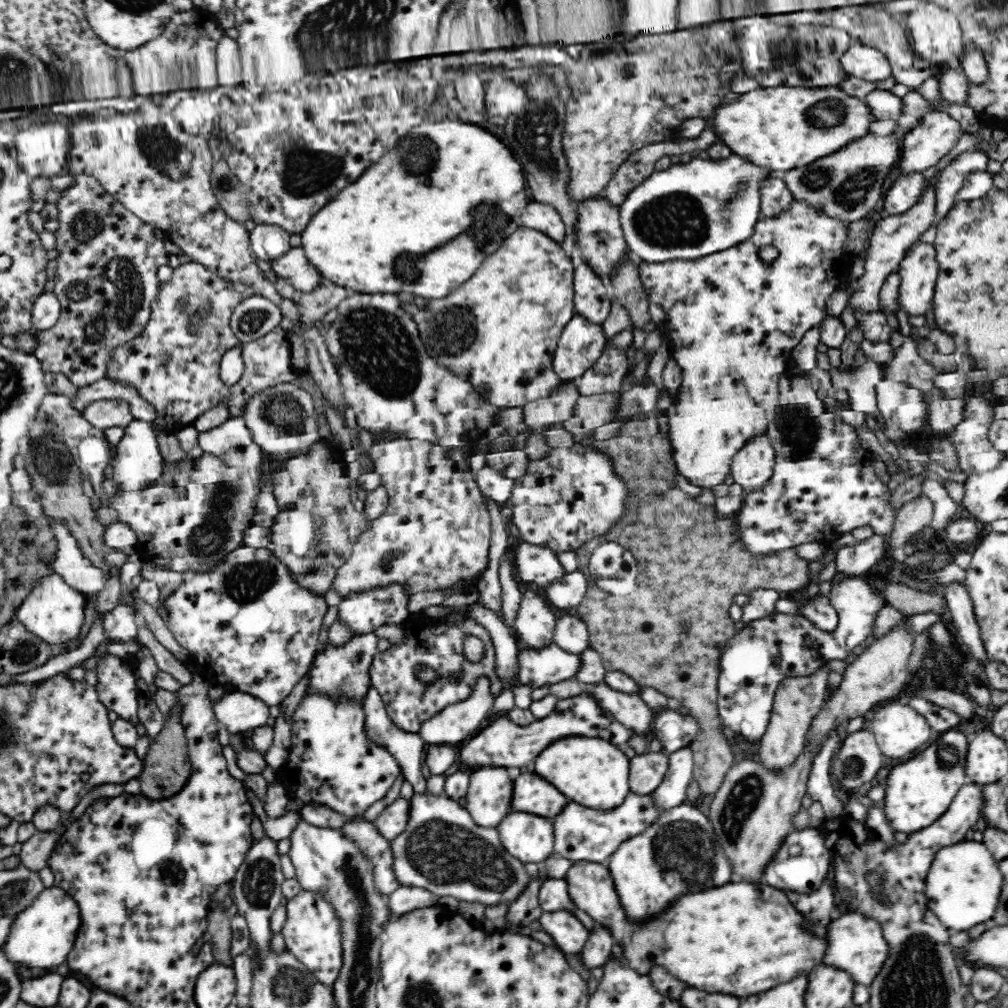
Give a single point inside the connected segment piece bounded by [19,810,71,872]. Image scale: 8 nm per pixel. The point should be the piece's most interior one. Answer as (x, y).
(35, 851)

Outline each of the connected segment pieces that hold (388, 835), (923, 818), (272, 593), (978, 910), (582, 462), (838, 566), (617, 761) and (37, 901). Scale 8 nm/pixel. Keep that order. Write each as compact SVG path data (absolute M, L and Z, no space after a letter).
M398 797L371 822L374 825L375 831L382 838L391 841L397 834L400 834L404 830L408 809L409 800Z
M956 729L947 731L940 738L935 737L933 740L936 740L934 744L930 742L924 750L912 755L912 760L908 760L907 757L904 762L894 762L894 766L889 767L890 774L886 776L886 785L883 786L884 798L882 801L886 822L894 833L902 832L902 834L908 835L934 824L948 810L960 787L973 783L966 775L965 760L968 744L960 729L958 729L958 732L956 732Z
M242 544L226 554L224 562L212 565L204 573L194 569L182 572L155 562L144 562L141 569L144 579L158 585L156 607L165 610L163 621L171 630L180 648L187 650L193 665L210 685L220 684L227 691L250 693L268 706L279 705L304 676L318 649L318 633L328 612L326 595L300 585L290 575L272 547L252 547Z
M970 837L950 846L950 848L942 848L938 852L934 864L929 867L925 895L928 898L930 910L940 918L940 922L946 928L952 931L964 931L972 928L974 924L982 924L986 920L990 920L990 923L992 923L990 916L996 914L1004 882L1003 874L1001 870L998 870L999 861L983 843Z
M578 443L571 448L550 448L548 456L542 460L530 460L528 472L514 480L510 498L504 503L512 510L511 520L519 528L522 542L549 548L559 553L576 550L593 536L604 534L622 516L623 500L627 497L625 484L613 475L611 462L594 452L591 446L580 447Z
M875 534L860 544L840 547L835 556L835 576L837 580L846 577L858 577L886 560L885 535Z
M586 738L584 741L563 741L552 744L535 758L536 774L546 778L570 801L592 810L614 810L626 800L630 788L629 759L620 748L602 739Z
M45 888L10 925L2 951L6 960L28 968L52 968L66 960L80 926L76 901L61 888Z

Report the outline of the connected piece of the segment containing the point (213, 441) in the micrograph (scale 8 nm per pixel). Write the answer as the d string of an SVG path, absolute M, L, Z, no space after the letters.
M231 416L226 422L223 422L210 430L201 432L198 434L198 444L204 452L223 459L228 466L240 466L243 470L249 470L251 472L260 464L260 458L262 458L263 450L260 446L254 444L251 432L248 430L248 427L245 425L244 419L241 416Z

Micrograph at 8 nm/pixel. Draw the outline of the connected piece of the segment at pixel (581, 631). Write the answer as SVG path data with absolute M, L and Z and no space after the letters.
M573 612L559 613L553 642L564 652L579 656L589 648L589 630L585 622L576 617Z

